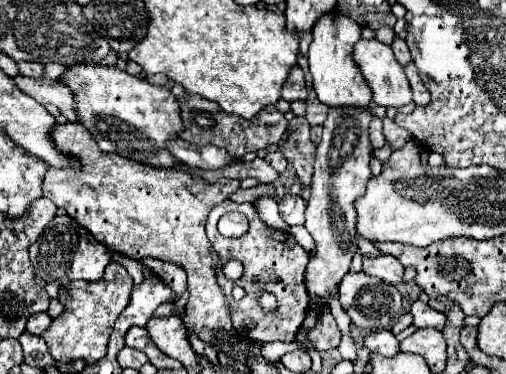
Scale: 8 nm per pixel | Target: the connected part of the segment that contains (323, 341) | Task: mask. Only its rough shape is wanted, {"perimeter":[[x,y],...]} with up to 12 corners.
{"perimeter":[[321,308],[319,326],[307,332],[307,342],[319,350],[333,350],[341,330],[329,308]]}

